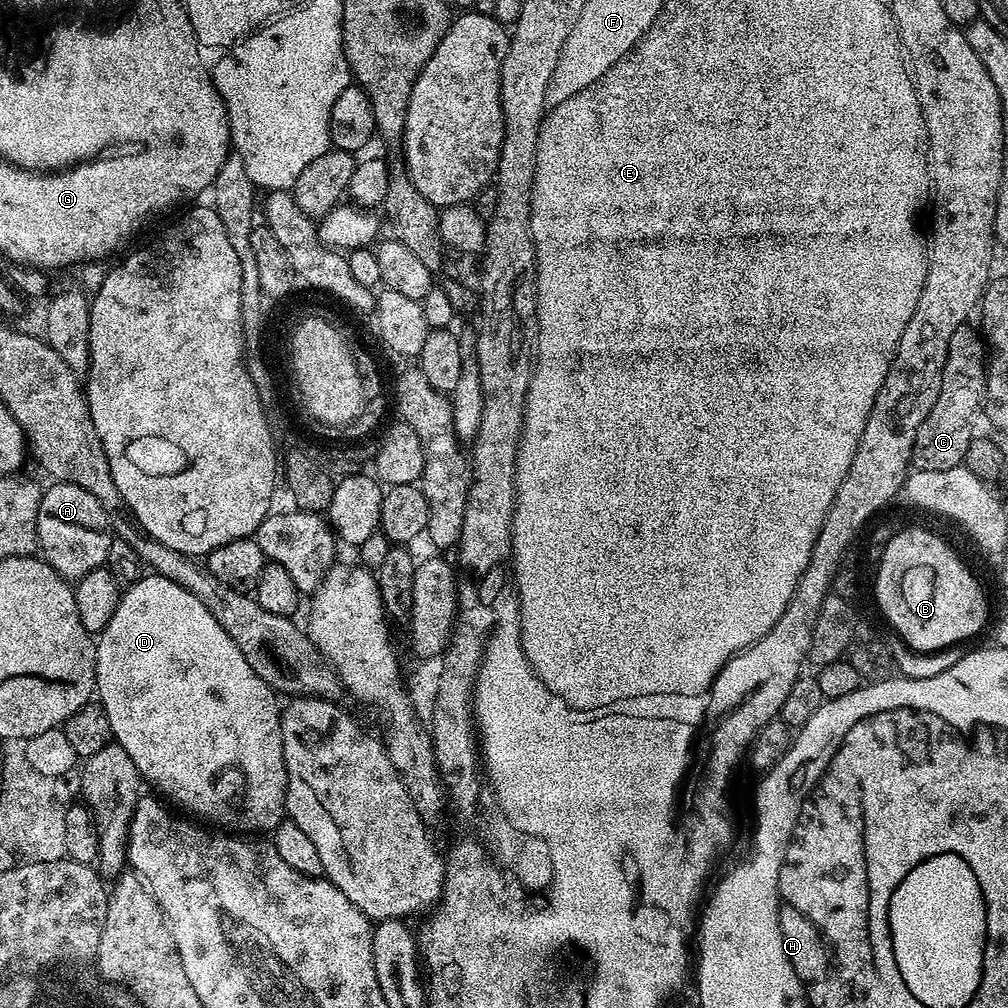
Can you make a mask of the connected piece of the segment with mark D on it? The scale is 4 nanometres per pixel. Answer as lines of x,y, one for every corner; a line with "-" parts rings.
155,574
141,576
138,583
127,585
123,589
118,602
118,610
114,610
114,618
110,618
110,622
106,622
106,626
98,633
95,646
95,695
98,697
99,704
106,710
106,718
110,718
112,740
130,754
130,759
137,766
141,777
147,783
149,780
157,788
155,789
157,793
165,792
173,800
171,801
173,805
181,804
186,811
193,812
193,814
188,813
193,817
201,816
201,818
196,818
201,821
209,820
209,822
204,822
232,834
268,834
285,820
284,803
288,789
288,775
286,774
286,758
282,750
281,701
276,701
277,693
246,662
246,657
235,645
234,638
230,638
230,634
226,634
226,630
218,626
218,618
214,618
214,614
210,614
208,607
198,602
198,598
190,594
190,590
178,586
178,582
172,582
170,578
162,578

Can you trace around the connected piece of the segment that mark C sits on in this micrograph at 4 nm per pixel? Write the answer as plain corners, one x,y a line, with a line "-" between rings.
971,326
954,330
948,340
946,366
942,366
942,386
930,414
918,426
912,447
911,467
916,470
959,468
966,458
966,448
974,437
972,419
981,411
986,383
986,344
981,333

